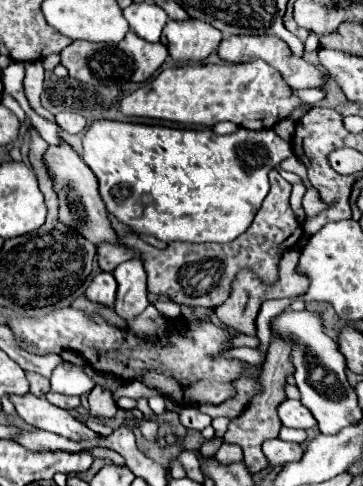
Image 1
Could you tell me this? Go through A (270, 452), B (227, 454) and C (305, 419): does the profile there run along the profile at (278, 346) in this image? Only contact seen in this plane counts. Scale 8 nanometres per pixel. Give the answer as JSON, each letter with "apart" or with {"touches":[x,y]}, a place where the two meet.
{"A":{"touches":[263,452]},"B":{"touches":[236,444]},"C":{"touches":[277,412]}}

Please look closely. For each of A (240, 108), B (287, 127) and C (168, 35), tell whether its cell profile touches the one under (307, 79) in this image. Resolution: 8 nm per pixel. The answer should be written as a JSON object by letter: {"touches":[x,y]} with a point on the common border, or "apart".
{"A":{"touches":[263,61]},"B":"apart","C":{"touches":[218,45]}}

